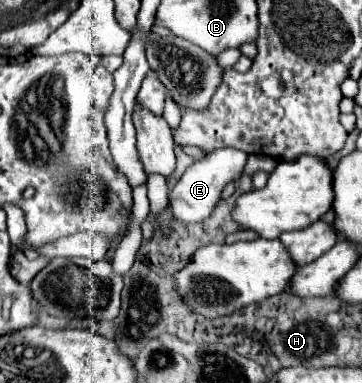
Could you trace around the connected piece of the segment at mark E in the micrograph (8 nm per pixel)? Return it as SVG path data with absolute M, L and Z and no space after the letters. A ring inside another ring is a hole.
M220 148L220 150L208 152L202 160L196 160L184 172L184 176L178 180L174 190L170 192L172 214L182 222L202 222L202 220L206 220L212 214L214 206L220 202L220 194L222 194L224 186L230 184L230 182L236 182L242 176L242 170L246 166L246 158L248 158L248 154L242 152L242 150Z

